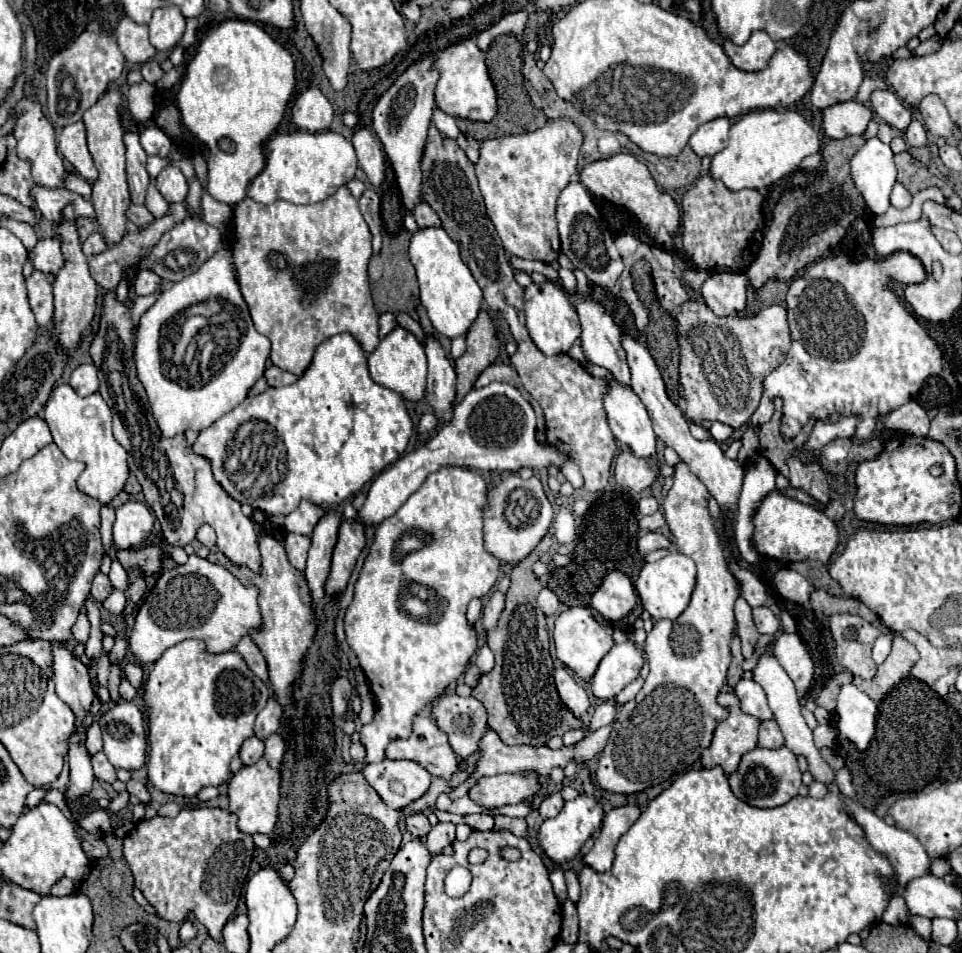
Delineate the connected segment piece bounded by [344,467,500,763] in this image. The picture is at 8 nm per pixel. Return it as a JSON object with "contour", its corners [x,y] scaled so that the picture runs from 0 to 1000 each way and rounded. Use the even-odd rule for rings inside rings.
{"contour":[[[462,490],[447,496],[414,538],[389,557],[383,584],[368,612],[368,629],[358,647],[360,675],[370,685],[391,736],[387,759],[374,765],[374,780],[380,784],[378,801],[395,801],[410,775],[424,775],[428,752],[462,729],[495,687],[497,666],[484,650],[484,637],[489,629],[505,626],[520,603],[520,591],[503,578],[503,530],[505,507],[499,496],[484,490]],[[430,555],[443,559],[445,568],[439,576],[412,587],[412,568],[420,557],[428,559]],[[426,612],[449,618],[464,633],[455,654],[443,654],[416,639],[416,622]]]}

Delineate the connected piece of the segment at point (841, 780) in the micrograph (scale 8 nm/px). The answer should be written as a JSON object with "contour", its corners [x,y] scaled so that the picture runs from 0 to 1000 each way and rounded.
{"contour":[[[875,807],[875,809],[869,809],[869,822],[873,826],[873,830],[881,836],[890,836],[890,830],[886,826],[886,817],[884,817],[884,811],[881,807]]]}

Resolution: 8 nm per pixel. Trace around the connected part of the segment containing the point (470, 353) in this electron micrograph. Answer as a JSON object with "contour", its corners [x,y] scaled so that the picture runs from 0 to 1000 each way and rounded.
{"contour":[[[499,324],[499,331],[484,349],[484,356],[486,356],[484,370],[478,377],[474,377],[474,393],[476,393],[474,421],[478,421],[493,406],[497,393],[520,370],[520,358],[507,324]]]}

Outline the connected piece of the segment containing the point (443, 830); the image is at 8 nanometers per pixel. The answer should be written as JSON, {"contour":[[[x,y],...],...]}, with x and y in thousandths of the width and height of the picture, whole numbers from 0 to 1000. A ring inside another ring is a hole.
{"contour":[[[455,864],[447,870],[445,878],[443,878],[443,889],[449,897],[455,897],[464,887],[468,887],[472,882],[472,872],[474,866],[472,864]]]}

